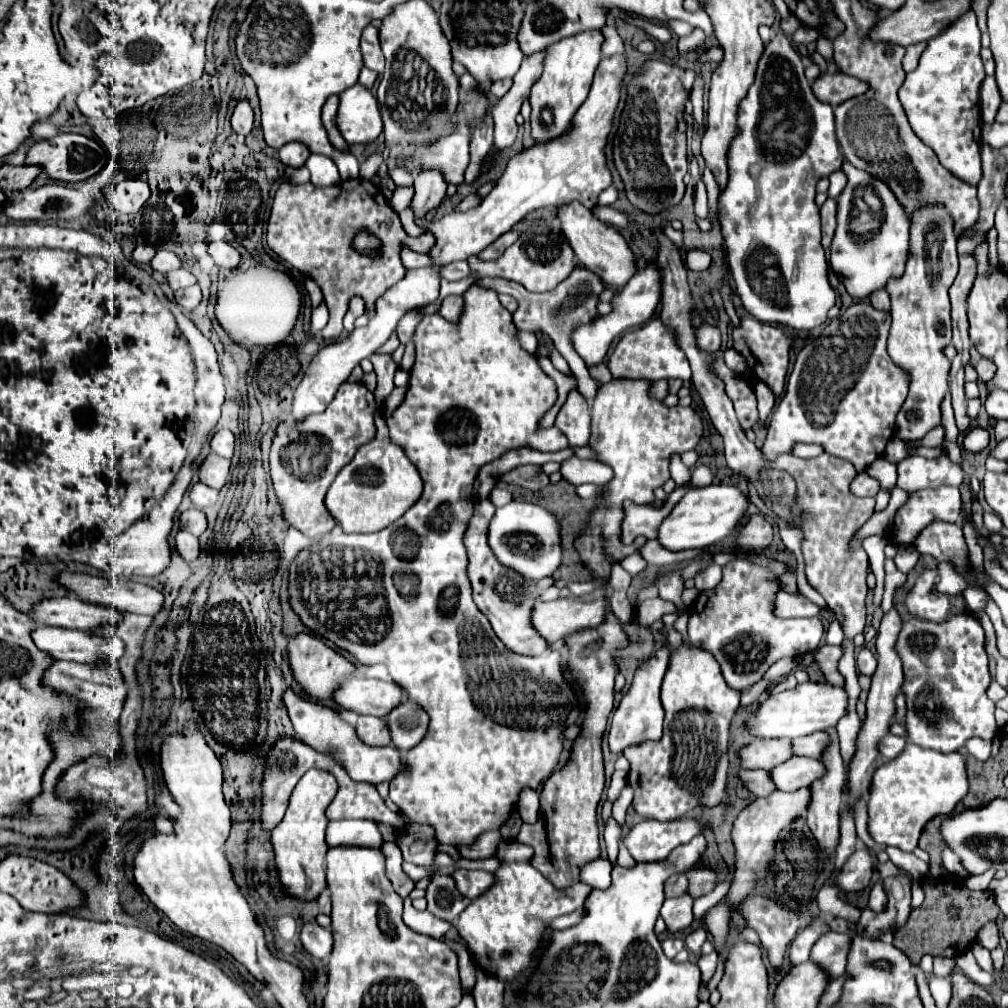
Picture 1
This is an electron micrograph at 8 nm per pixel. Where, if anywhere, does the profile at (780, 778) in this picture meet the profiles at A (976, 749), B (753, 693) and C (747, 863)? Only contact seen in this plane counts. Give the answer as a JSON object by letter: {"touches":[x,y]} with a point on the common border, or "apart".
{"A":"apart","B":"apart","C":{"touches":[792,791]}}

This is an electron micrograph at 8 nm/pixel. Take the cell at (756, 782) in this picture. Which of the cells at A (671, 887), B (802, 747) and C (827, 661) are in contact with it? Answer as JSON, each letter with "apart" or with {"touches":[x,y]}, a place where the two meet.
{"A":"apart","B":"apart","C":"apart"}

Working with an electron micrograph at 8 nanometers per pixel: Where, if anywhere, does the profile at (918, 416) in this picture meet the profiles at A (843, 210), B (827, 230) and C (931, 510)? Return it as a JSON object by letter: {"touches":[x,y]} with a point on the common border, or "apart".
{"A":{"touches":[907,254]},"B":"apart","C":"apart"}

